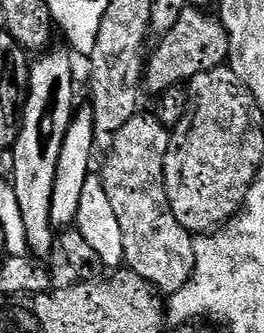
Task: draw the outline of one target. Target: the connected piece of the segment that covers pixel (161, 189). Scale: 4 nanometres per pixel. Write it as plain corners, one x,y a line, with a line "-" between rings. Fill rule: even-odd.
137,114
136,116
129,118
128,122
125,123
124,128
120,130
119,133
115,134
115,142
104,156
104,158
106,158
106,165
100,169
100,175
104,182
104,190
108,190
108,199
112,202
112,210
116,210
116,219
120,221
120,234
124,234
124,254
126,255
129,267
136,274
140,274
140,278
152,282
152,286
163,294
169,294
184,287
184,285
194,276
194,267
196,266
194,236
176,220
176,215
173,214
172,207
169,205
168,191
165,190
165,156
169,152
170,137
171,129
165,128
158,120
157,115
150,114
150,116
144,116
144,114

